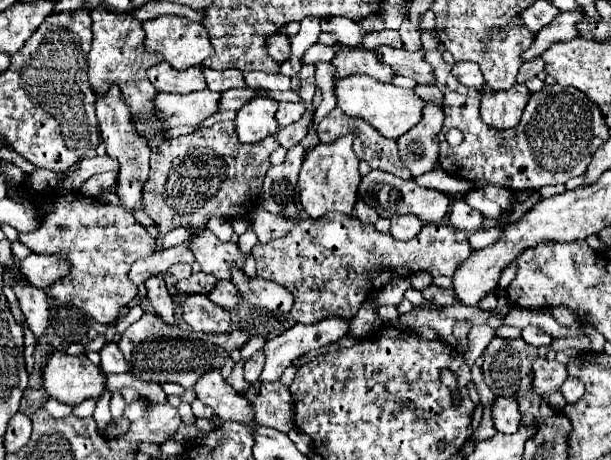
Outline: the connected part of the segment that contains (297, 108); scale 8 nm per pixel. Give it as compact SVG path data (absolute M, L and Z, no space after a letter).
M281 102L277 108L277 122L279 126L289 126L293 122L299 122L305 114L303 102Z

